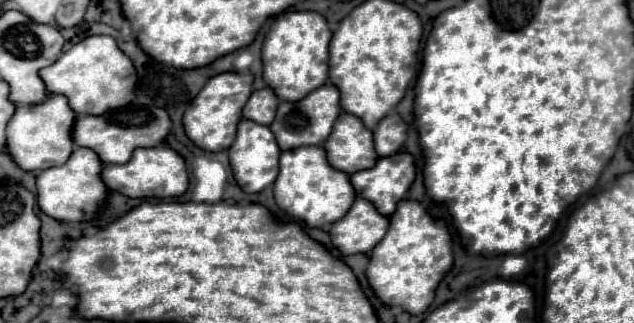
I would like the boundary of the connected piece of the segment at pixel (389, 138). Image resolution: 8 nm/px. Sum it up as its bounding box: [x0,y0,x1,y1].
[372,113,406,157]

